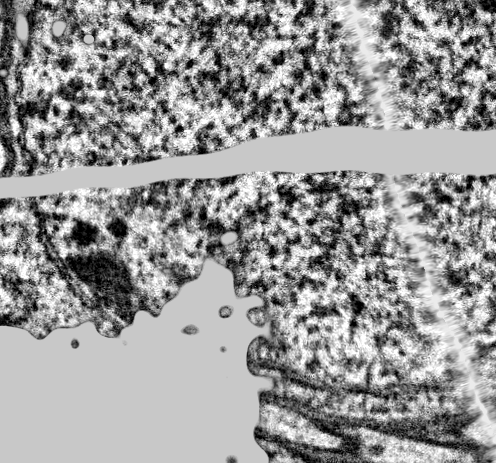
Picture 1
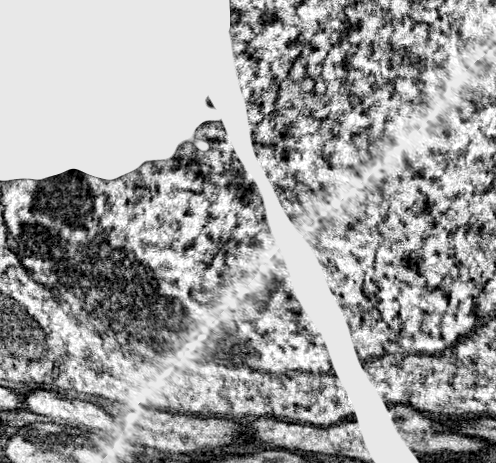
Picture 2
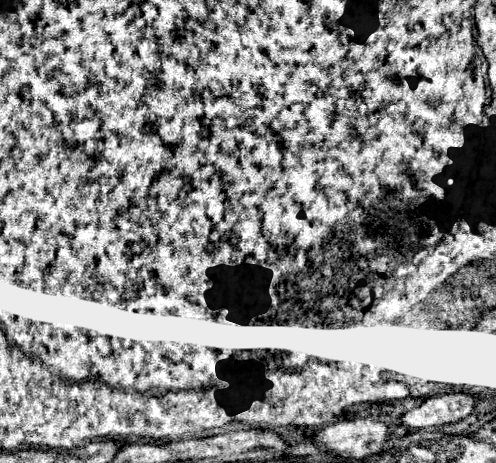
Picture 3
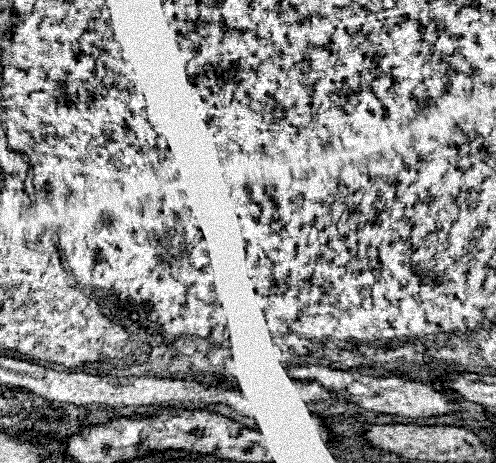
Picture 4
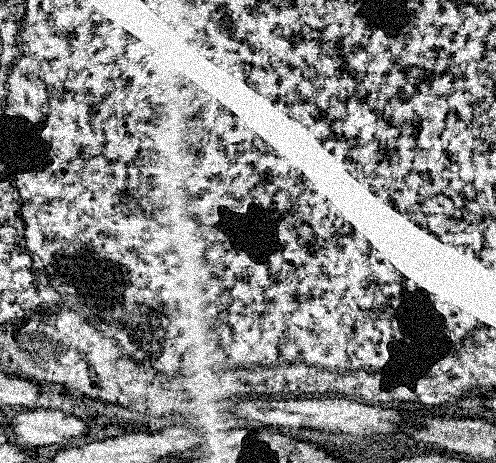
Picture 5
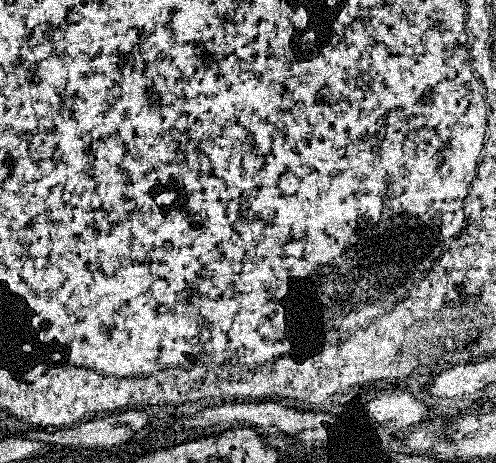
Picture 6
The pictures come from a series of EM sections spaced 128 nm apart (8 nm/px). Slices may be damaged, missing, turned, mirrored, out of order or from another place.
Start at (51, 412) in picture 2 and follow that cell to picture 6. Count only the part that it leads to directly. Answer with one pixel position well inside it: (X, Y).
(465, 379)

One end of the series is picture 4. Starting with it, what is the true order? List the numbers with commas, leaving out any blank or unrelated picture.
4, 1, 5, 6, 3, 2

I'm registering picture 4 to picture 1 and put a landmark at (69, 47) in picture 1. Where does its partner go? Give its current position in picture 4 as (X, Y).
(41, 63)

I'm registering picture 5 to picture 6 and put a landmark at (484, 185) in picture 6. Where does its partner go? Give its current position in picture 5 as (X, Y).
(0, 209)

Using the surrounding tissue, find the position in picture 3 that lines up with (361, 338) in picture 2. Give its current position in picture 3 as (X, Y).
(147, 362)

